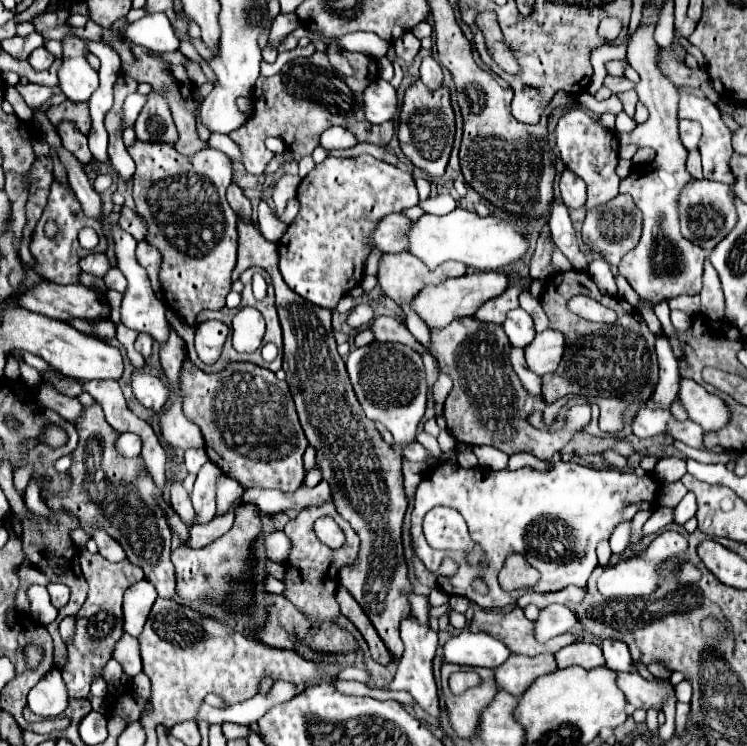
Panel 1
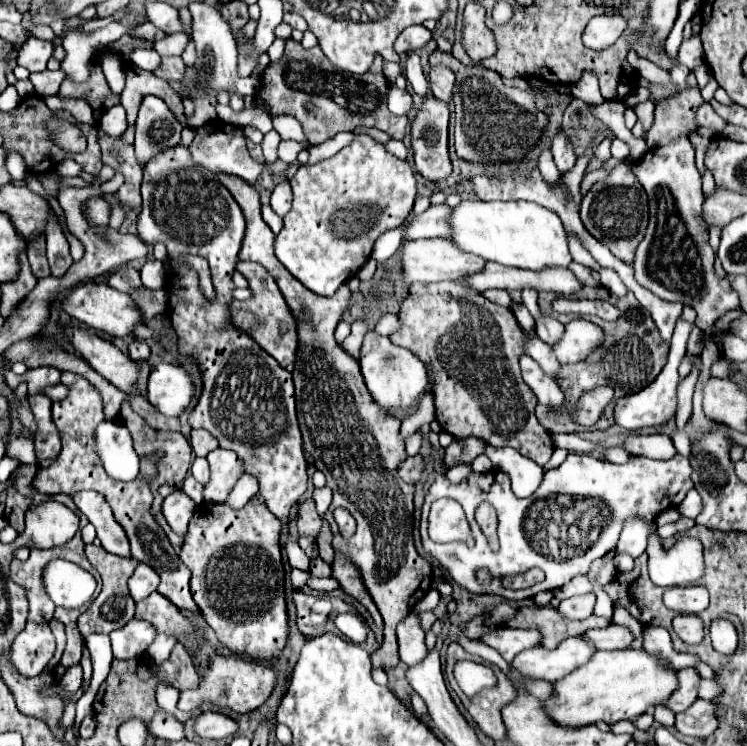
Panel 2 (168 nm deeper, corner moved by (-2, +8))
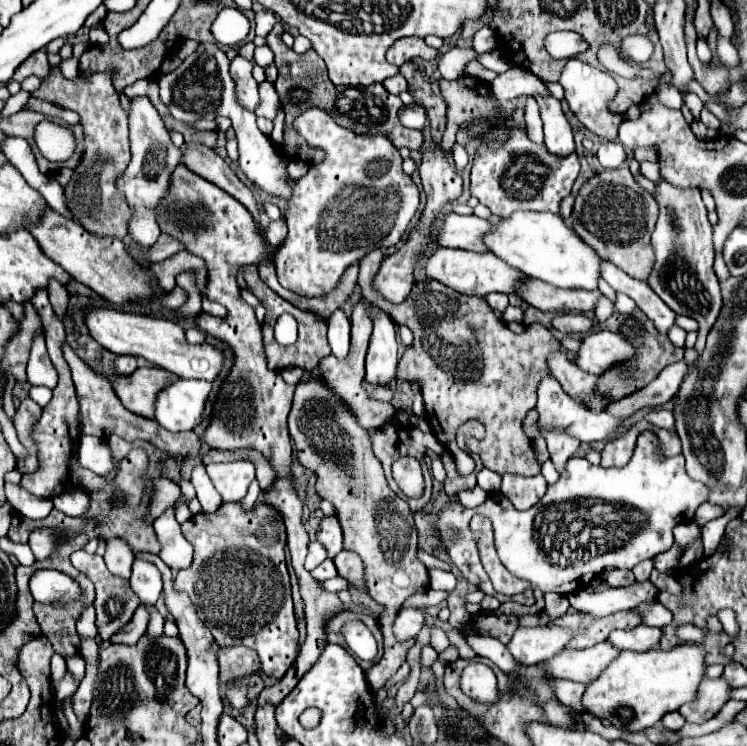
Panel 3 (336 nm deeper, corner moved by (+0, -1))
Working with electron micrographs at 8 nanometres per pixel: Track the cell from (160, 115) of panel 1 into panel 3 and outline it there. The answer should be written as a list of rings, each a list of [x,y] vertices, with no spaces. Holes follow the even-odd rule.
[[[136,97],[132,99],[132,109],[128,115],[130,121],[130,151],[132,151],[132,161],[124,175],[118,179],[118,189],[126,195],[130,207],[134,209],[134,217],[130,221],[130,235],[142,249],[150,249],[158,237],[160,229],[156,223],[154,207],[156,203],[164,197],[164,193],[170,187],[170,173],[182,159],[182,151],[172,143],[170,131],[162,123],[156,107],[150,103],[146,97]]]

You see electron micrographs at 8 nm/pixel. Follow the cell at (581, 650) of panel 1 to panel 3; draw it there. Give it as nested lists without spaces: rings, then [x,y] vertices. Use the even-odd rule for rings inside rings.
[[[638,625],[628,631],[612,631],[608,641],[614,643],[614,647],[618,647],[618,651],[622,651],[622,649],[648,651],[648,649],[652,649],[654,643],[660,641],[660,637],[662,637],[660,629],[648,627],[648,625]]]

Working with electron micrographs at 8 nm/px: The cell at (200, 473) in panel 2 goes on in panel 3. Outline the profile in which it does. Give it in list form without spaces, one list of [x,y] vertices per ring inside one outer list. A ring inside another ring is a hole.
[[[198,463],[194,467],[190,483],[196,489],[196,497],[198,497],[204,513],[212,513],[212,511],[216,511],[220,507],[222,499],[220,499],[218,491],[214,489],[214,485],[212,485],[212,481],[210,481],[210,477],[208,477],[208,473],[206,473],[206,469],[204,469],[202,463]]]

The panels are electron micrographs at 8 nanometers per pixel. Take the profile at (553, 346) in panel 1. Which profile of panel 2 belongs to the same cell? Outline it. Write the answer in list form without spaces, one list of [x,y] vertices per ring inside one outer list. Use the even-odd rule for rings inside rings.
[[[572,320],[566,324],[564,338],[552,348],[562,364],[586,360],[604,342],[604,330],[588,320]]]

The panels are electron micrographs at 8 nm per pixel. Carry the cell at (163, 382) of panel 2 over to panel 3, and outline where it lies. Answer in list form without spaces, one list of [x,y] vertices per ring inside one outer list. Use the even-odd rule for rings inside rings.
[[[176,379],[156,395],[154,421],[168,431],[190,431],[202,421],[202,409],[210,393],[208,381]]]

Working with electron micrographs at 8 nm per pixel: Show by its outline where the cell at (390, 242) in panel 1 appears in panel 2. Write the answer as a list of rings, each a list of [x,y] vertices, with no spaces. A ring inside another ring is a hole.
[[[432,204],[426,212],[414,216],[404,232],[406,240],[416,240],[416,238],[448,238],[450,236],[450,216],[452,216],[452,206],[448,204]]]

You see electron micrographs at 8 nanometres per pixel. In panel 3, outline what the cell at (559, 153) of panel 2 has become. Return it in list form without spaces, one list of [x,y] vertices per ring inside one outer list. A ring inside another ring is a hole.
[[[536,97],[540,105],[540,115],[544,121],[544,141],[552,155],[566,157],[574,153],[574,139],[568,119],[564,117],[562,105],[554,97]]]

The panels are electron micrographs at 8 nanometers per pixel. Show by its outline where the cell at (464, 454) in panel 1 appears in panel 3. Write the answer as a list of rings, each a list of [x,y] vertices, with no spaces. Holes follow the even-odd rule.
[[[482,469],[482,471],[478,473],[478,485],[480,485],[484,491],[494,493],[494,491],[500,489],[500,475],[494,473],[494,471],[490,471],[490,469]]]

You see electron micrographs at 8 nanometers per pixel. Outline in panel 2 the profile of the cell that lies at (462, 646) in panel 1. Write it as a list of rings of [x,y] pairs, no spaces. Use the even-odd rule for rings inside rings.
[[[498,628],[486,636],[482,636],[482,642],[496,648],[500,656],[510,664],[514,656],[526,648],[540,646],[542,634],[538,630],[522,630],[522,628]]]

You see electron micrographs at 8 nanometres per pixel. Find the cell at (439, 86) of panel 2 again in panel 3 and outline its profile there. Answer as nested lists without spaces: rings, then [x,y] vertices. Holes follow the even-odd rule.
[[[455,143],[451,155],[452,157],[454,157],[455,166],[459,171],[468,164],[468,153],[464,149],[464,147],[462,147],[462,145],[458,145],[458,143]]]

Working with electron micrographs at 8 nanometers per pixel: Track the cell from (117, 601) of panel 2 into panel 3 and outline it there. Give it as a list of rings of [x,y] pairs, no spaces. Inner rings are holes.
[[[76,551],[72,553],[72,565],[82,571],[96,587],[96,601],[94,601],[94,609],[96,609],[96,627],[98,627],[98,635],[102,641],[110,641],[110,635],[118,633],[134,615],[136,607],[140,605],[140,599],[134,595],[134,591],[130,589],[130,583],[122,577],[116,577],[108,571],[104,559],[100,555],[90,555],[86,551]]]

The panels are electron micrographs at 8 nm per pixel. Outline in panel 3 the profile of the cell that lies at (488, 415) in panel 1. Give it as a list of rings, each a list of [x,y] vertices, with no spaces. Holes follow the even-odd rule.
[[[376,249],[360,261],[358,285],[362,287],[364,299],[376,303],[380,309],[386,307],[394,323],[406,325],[414,333],[414,343],[406,347],[398,363],[398,379],[416,381],[420,385],[426,421],[440,443],[452,453],[458,473],[472,473],[472,465],[468,463],[468,453],[456,445],[456,429],[476,419],[482,421],[486,429],[486,437],[478,443],[478,455],[486,469],[500,475],[538,475],[540,463],[534,459],[534,449],[522,429],[522,421],[526,413],[536,407],[536,387],[542,375],[548,373],[546,357],[550,351],[562,349],[560,343],[540,323],[516,335],[506,323],[496,319],[494,311],[482,299],[456,293],[438,281],[414,283],[404,303],[388,305],[378,299],[380,295],[372,289],[372,279],[382,259],[382,251]]]

